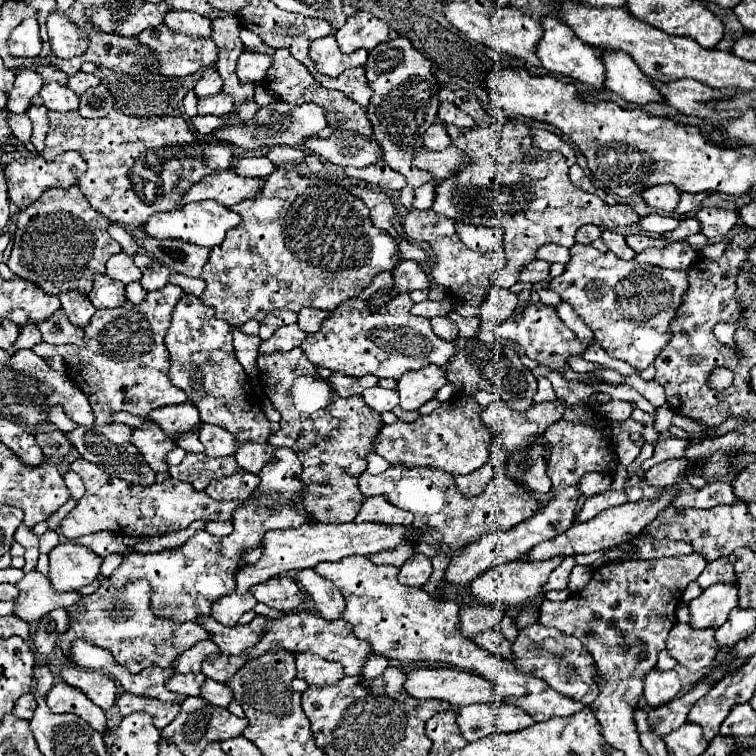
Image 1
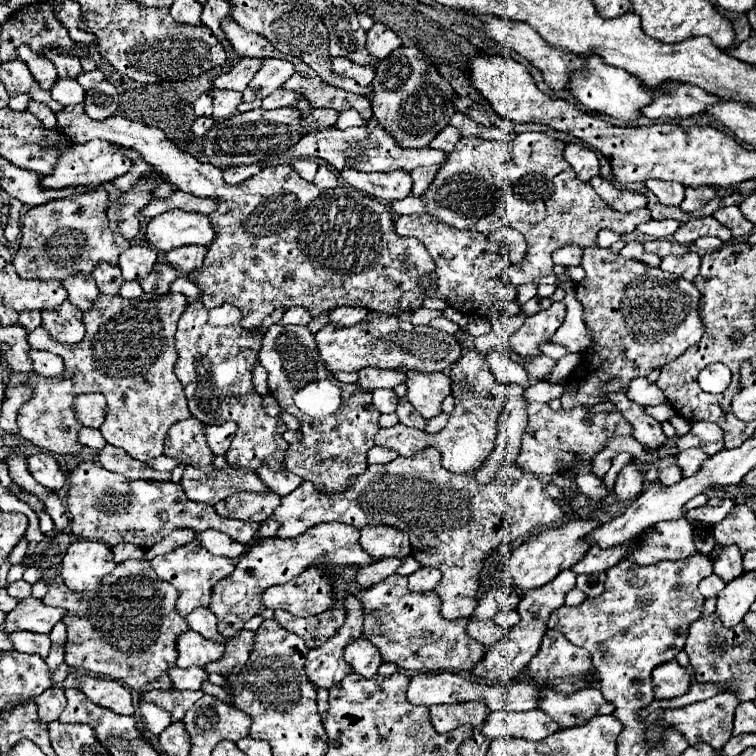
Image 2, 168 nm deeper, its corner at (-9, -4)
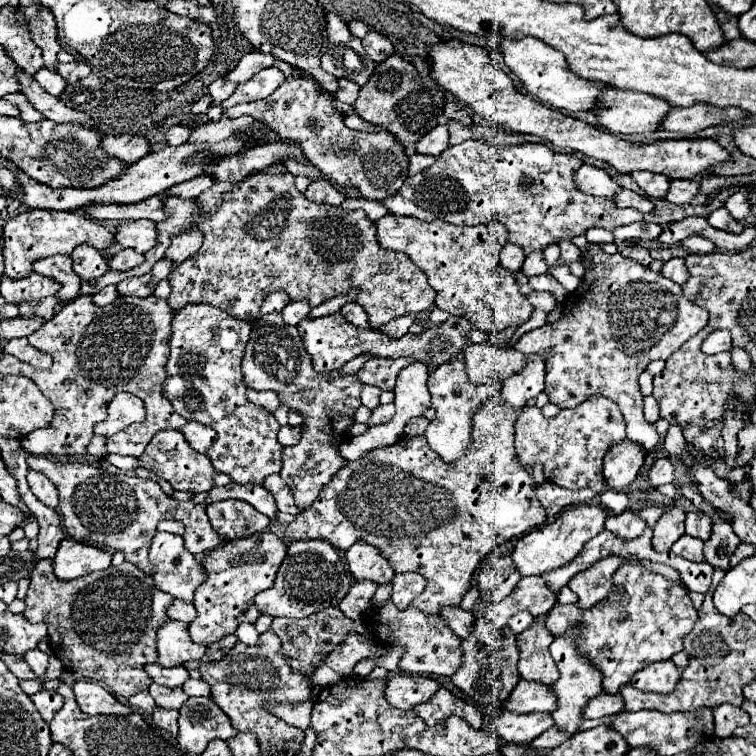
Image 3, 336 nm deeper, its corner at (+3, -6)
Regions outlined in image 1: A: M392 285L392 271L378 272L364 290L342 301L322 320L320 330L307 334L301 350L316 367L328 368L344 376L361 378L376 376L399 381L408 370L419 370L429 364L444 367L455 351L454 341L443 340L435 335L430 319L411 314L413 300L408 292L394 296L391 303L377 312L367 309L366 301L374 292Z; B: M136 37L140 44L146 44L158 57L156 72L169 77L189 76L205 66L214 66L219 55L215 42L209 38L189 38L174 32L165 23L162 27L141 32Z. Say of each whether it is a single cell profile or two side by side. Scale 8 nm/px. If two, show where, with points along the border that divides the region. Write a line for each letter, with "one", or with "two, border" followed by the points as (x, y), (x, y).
A: one
B: one

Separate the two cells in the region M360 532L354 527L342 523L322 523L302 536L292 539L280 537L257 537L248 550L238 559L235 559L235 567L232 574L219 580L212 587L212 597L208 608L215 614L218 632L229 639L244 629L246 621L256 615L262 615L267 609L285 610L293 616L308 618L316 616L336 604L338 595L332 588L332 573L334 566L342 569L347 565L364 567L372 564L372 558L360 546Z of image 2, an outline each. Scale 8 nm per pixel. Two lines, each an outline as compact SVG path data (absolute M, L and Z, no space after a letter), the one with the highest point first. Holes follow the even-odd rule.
M322 523L302 536L292 539L257 537L248 550L238 559L232 574L219 580L212 587L208 608L215 614L218 632L229 639L244 629L246 621L267 610L261 596L272 586L286 584L313 565L325 565L342 569L347 565L364 567L372 564L372 558L360 546L360 532L342 523Z
M313 565L286 584L268 588L261 601L267 609L285 610L304 618L316 616L336 604L332 573L332 568L325 565Z

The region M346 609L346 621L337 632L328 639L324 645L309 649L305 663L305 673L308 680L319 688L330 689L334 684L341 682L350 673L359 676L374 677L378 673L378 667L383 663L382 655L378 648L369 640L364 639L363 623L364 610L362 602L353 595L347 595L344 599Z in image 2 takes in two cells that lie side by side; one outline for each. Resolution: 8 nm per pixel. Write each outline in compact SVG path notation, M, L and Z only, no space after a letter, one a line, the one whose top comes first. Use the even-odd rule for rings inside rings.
M353 595L344 599L346 621L324 645L309 649L305 663L305 673L308 680L319 688L330 689L341 682L353 668L344 659L344 649L354 640L364 638L364 610L362 602Z
M364 638L352 641L344 649L344 659L359 676L374 677L383 663L378 648Z

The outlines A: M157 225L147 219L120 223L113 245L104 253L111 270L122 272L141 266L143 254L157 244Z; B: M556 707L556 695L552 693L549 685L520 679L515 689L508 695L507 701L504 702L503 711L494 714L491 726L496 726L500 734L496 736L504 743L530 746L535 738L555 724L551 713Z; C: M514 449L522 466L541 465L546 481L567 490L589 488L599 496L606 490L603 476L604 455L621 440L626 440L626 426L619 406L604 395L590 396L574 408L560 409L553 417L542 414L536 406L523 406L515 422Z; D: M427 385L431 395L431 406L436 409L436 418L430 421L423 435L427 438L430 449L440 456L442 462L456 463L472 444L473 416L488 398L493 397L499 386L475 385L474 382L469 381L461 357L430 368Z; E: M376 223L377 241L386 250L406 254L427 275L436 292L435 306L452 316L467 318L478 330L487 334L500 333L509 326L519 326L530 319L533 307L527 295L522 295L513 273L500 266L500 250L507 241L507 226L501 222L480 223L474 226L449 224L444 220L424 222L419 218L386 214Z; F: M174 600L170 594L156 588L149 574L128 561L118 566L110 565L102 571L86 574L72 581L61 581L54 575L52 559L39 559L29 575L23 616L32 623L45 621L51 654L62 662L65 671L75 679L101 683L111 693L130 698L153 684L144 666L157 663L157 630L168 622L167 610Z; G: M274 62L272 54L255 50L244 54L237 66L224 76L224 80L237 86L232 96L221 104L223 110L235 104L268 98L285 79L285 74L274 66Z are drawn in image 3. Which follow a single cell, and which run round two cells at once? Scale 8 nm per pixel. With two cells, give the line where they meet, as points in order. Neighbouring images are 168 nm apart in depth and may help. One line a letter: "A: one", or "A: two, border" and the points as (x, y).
A: two, border (142, 255), (135, 249), (125, 248), (118, 251), (110, 261)
B: two, border (503, 710), (507, 709), (516, 713), (534, 711), (550, 713)
C: one
D: one
E: one
F: one
G: two, border (273, 65), (260, 69), (246, 81), (237, 85)

